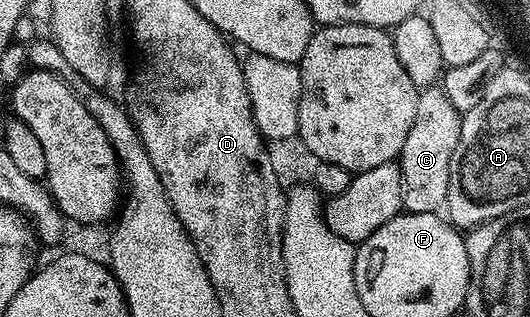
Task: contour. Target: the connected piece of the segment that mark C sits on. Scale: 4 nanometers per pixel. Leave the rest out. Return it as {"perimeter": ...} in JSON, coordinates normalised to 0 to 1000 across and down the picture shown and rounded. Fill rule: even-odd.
{"perimeter":[[[809,274],[791,284],[791,297],[781,391],[751,498],[762,555],[762,659],[772,672],[830,672],[845,644],[849,514],[857,464],[864,464],[872,363],[842,312],[836,278]]]}

